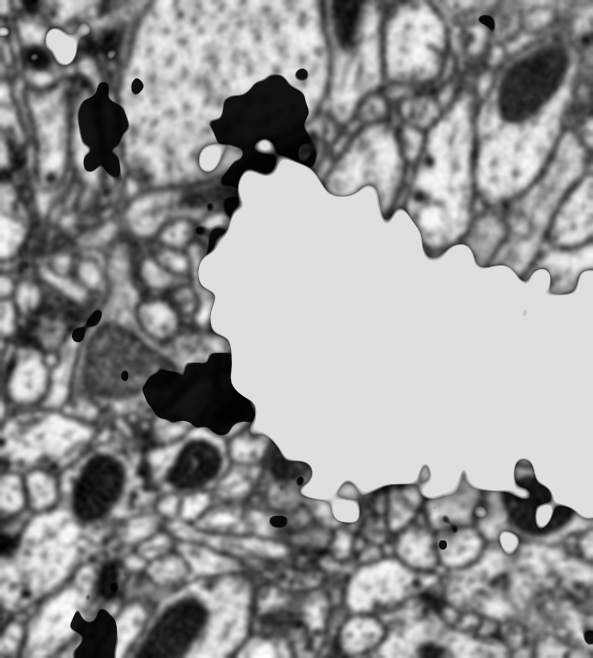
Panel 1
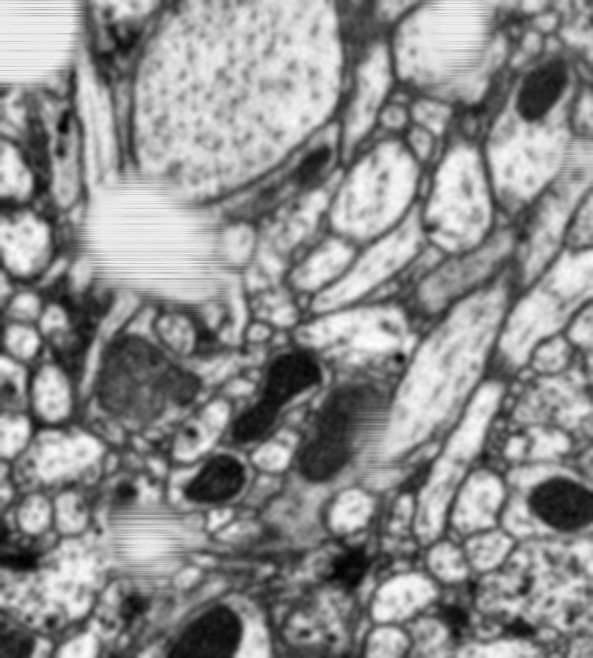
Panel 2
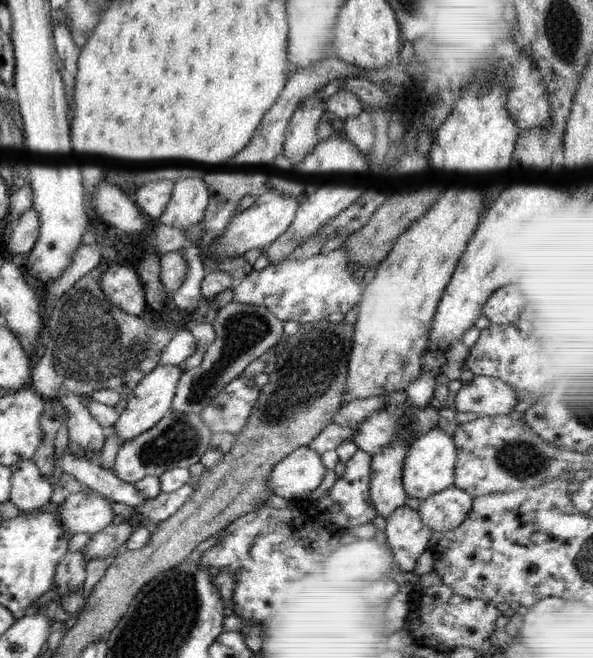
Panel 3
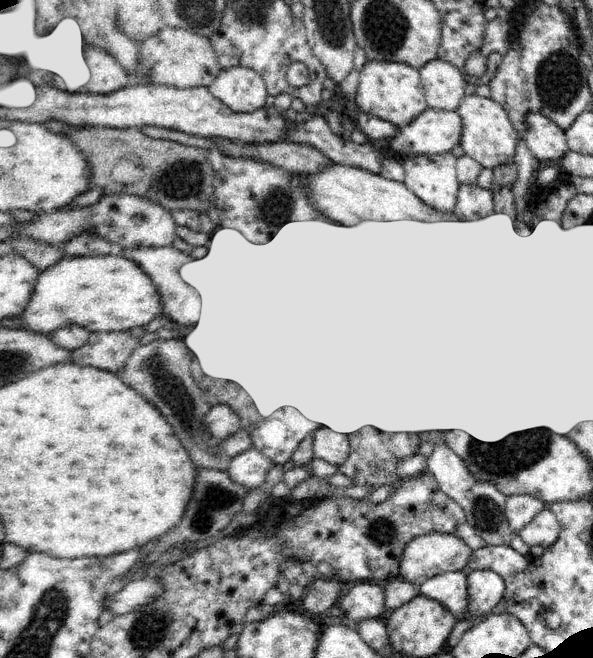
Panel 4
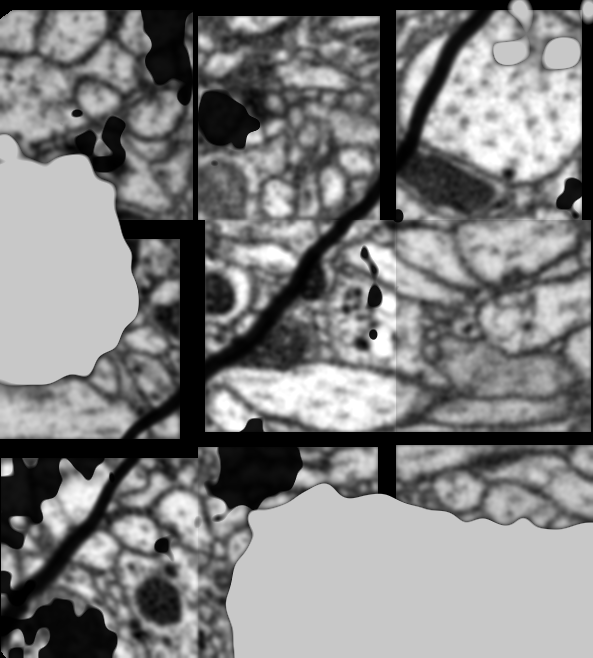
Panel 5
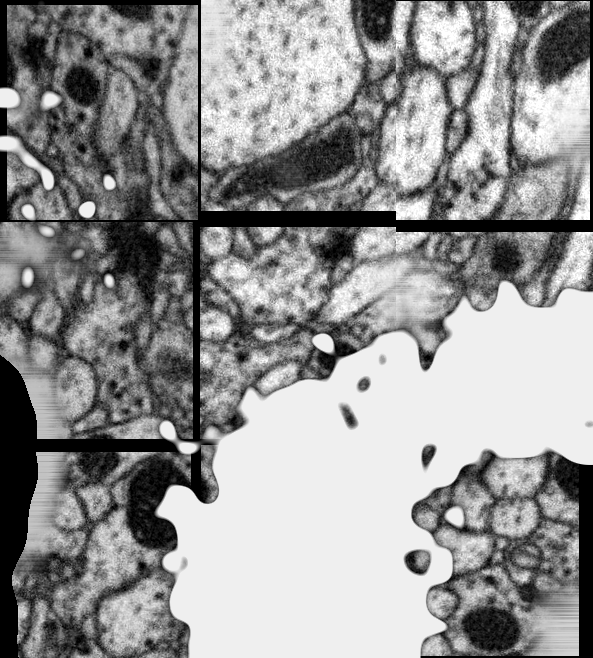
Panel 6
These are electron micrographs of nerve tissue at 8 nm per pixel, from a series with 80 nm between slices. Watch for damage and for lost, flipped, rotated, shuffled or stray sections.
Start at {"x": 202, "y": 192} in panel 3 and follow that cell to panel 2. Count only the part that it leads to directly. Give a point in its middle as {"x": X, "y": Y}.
{"x": 236, "y": 242}

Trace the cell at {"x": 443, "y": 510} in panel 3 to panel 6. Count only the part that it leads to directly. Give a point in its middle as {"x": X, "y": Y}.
{"x": 514, "y": 520}

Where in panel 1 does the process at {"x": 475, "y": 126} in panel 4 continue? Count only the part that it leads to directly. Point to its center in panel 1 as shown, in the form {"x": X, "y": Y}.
{"x": 368, "y": 589}

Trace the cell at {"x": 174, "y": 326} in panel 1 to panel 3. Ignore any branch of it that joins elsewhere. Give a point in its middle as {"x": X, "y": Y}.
{"x": 120, "y": 284}

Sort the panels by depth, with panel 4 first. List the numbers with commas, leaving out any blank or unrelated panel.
4, 6, 5, 1, 2, 3

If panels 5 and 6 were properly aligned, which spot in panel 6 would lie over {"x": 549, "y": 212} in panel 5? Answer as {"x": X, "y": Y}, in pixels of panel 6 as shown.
{"x": 393, "y": 84}

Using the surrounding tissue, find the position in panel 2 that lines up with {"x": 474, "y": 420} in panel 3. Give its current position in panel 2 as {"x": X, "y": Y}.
{"x": 518, "y": 467}

